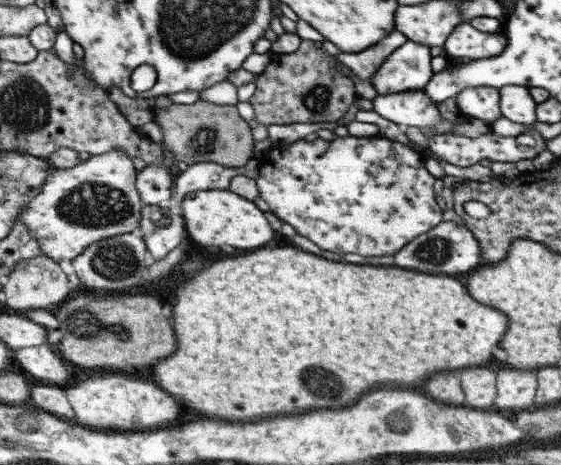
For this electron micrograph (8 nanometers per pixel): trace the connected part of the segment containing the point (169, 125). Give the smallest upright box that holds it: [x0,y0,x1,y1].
[155,98,256,167]

